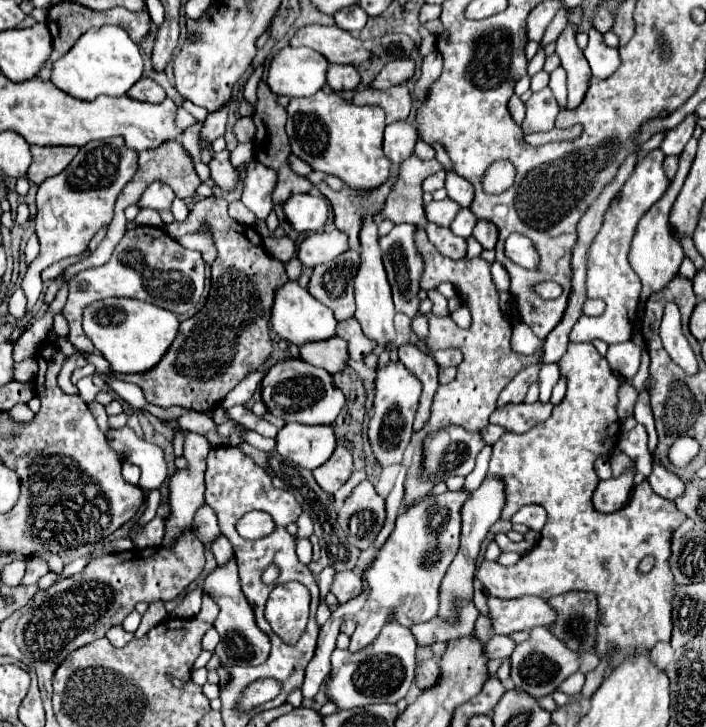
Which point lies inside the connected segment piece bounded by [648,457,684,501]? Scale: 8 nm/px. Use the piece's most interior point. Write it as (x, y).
(668, 485)

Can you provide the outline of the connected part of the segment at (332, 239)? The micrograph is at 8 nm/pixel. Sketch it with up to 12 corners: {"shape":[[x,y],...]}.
{"shape":[[318,231],[298,247],[298,259],[316,267],[348,249],[346,233]]}

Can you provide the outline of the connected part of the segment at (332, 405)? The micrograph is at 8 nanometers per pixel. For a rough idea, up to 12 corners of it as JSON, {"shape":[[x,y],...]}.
{"shape":[[302,359],[278,361],[262,401],[284,421],[332,425],[344,393]]}

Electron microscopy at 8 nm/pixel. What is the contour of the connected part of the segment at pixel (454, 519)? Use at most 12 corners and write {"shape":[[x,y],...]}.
{"shape":[[458,489],[398,515],[362,573],[364,593],[332,611],[306,667],[304,699],[330,673],[338,627],[348,651],[436,617],[460,545]]}

